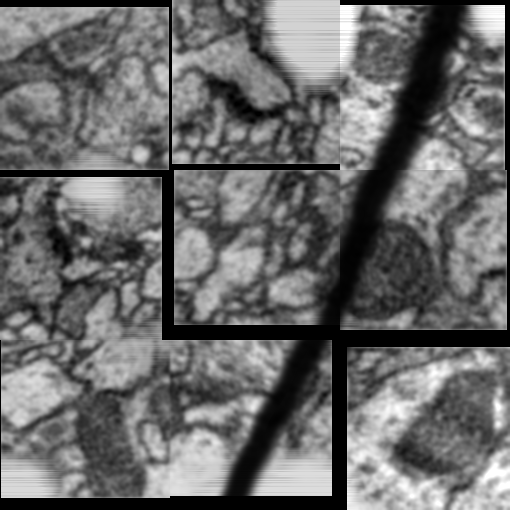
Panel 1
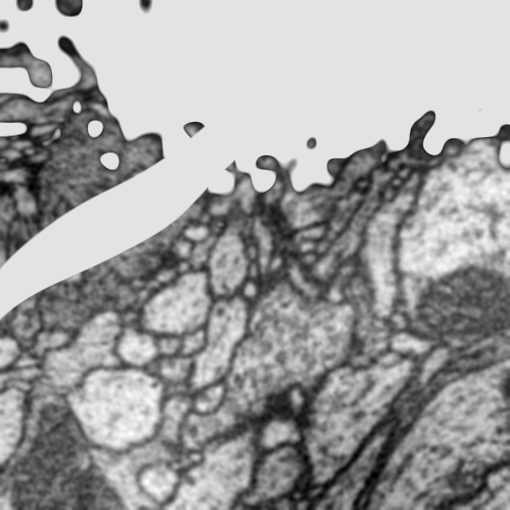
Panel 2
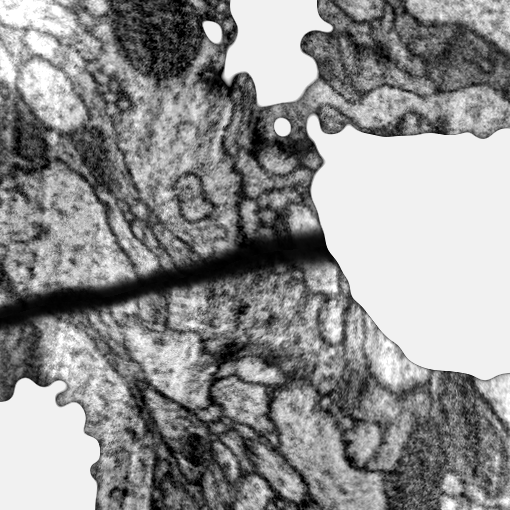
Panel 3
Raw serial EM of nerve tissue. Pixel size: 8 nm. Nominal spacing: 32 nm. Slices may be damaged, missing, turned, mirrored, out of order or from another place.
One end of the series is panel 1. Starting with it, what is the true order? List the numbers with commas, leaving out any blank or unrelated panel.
1, 3, 2

